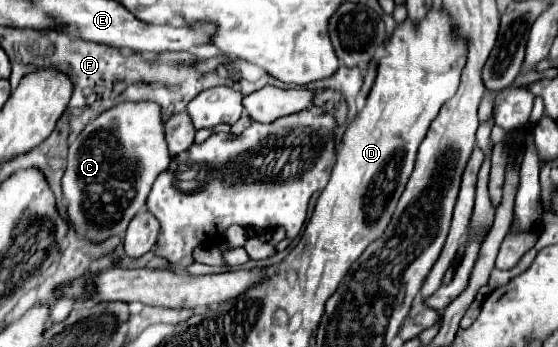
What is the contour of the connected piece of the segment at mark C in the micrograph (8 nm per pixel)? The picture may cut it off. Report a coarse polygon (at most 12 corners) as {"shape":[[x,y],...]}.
{"shape":[[122,102],[68,148],[62,194],[94,244],[126,232],[144,256],[144,208],[168,168],[160,108]]}

